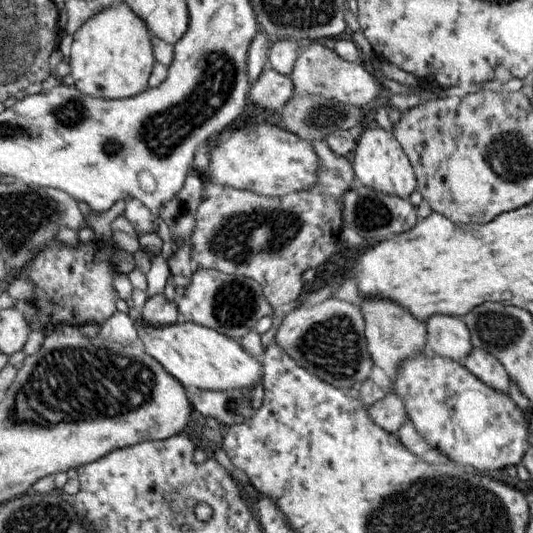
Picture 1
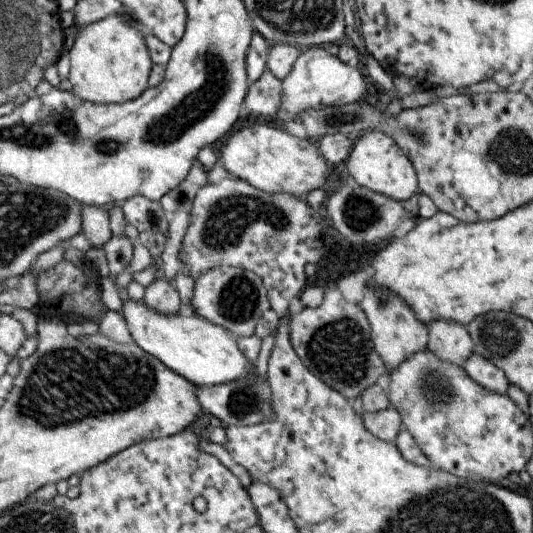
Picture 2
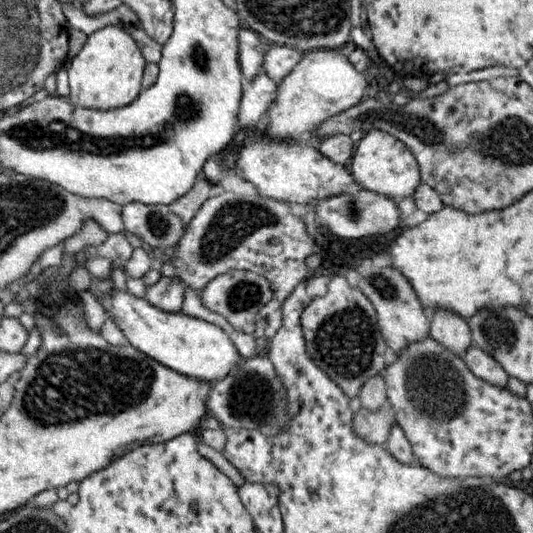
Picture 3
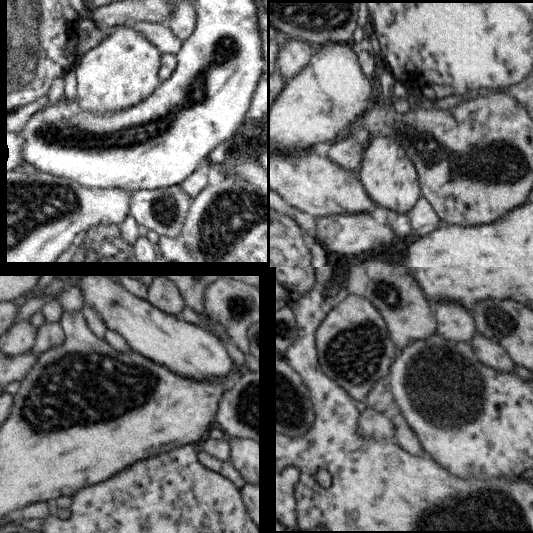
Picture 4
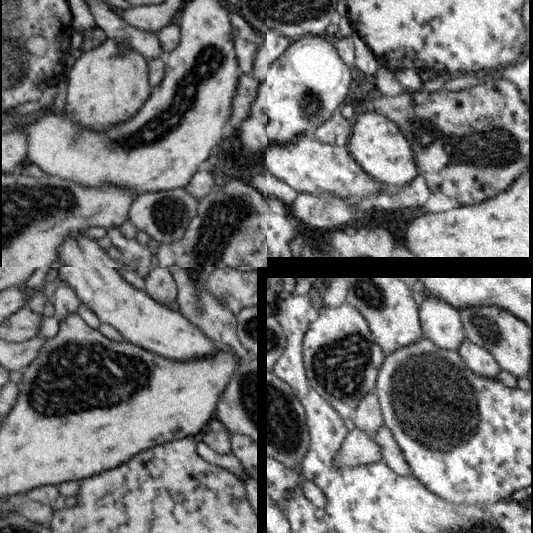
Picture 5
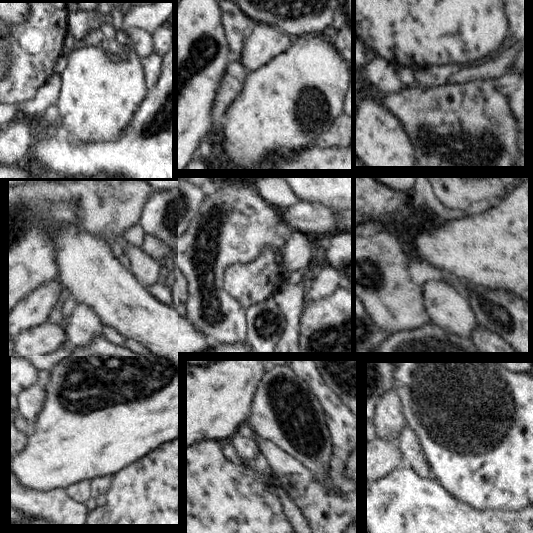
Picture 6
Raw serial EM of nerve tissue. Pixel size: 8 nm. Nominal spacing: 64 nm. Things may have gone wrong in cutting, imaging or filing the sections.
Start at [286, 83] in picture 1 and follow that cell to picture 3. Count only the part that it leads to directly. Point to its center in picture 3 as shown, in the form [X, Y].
[259, 94]

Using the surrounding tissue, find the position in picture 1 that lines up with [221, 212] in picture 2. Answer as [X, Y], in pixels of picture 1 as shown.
[221, 224]

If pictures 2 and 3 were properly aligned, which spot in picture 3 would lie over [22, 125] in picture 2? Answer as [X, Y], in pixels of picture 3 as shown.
[19, 124]

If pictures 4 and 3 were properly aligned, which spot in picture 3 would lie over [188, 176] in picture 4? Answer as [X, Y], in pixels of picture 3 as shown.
[188, 192]

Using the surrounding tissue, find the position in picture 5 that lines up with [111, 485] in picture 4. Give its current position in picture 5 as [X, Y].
[112, 472]

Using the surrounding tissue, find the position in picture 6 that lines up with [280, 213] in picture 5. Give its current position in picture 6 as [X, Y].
[283, 221]

